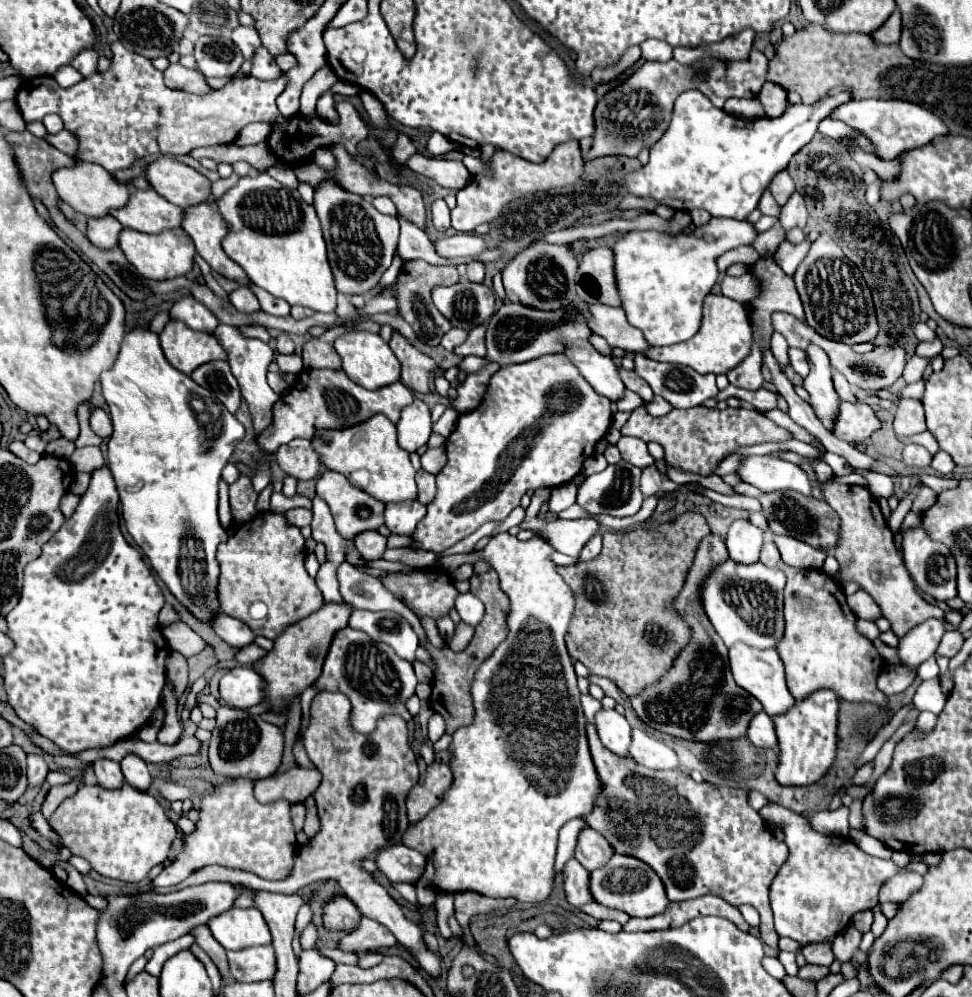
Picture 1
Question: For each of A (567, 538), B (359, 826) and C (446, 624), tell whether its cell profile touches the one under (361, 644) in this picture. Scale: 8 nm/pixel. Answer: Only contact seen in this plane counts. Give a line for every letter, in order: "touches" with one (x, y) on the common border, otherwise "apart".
A: apart
B: touches (349, 711)
C: apart

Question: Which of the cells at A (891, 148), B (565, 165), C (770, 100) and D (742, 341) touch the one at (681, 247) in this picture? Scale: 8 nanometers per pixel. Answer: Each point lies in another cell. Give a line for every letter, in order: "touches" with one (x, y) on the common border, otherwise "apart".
A: apart
B: apart
C: apart
D: touches (690, 336)

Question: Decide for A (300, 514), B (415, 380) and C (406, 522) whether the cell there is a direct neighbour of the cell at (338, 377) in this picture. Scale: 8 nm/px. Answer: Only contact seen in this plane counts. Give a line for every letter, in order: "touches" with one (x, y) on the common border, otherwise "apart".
A: apart
B: touches (407, 387)
C: apart

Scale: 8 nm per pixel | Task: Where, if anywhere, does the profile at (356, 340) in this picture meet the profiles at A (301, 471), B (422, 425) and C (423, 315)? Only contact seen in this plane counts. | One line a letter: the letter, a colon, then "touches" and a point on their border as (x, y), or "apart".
A: apart
B: apart
C: apart

